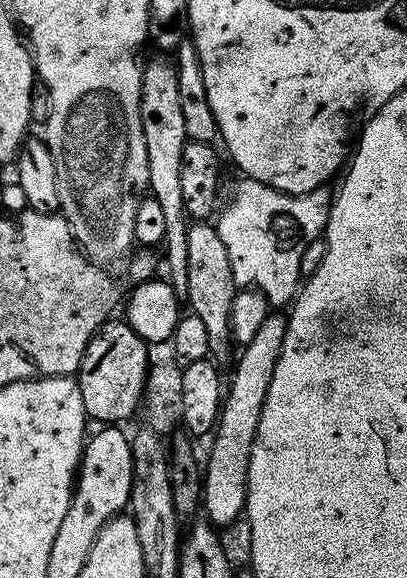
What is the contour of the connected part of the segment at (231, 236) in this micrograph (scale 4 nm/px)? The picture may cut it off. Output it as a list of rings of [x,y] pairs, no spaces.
[[[243,177],[241,181],[235,188],[230,203],[221,207],[216,218],[220,240],[224,240],[224,248],[228,248],[228,260],[232,264],[235,287],[253,288],[267,298],[271,307],[285,307],[293,303],[304,278],[300,272],[300,256],[304,256],[304,248],[308,248],[312,240],[325,235],[332,201],[331,191],[326,186],[321,186],[307,194],[285,194],[251,178]]]

